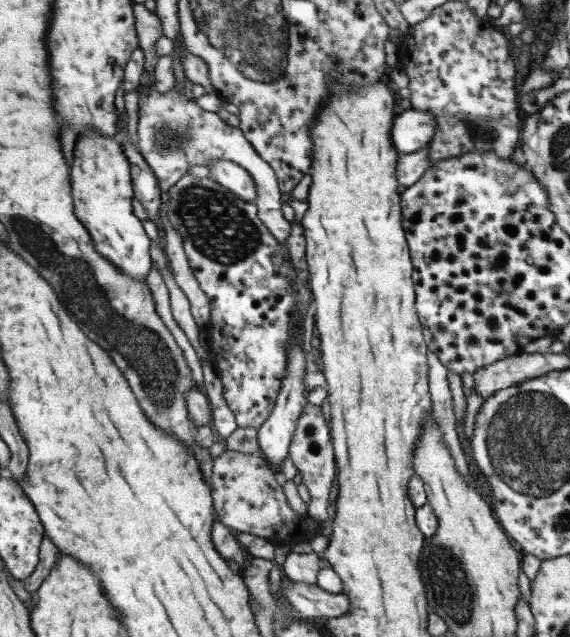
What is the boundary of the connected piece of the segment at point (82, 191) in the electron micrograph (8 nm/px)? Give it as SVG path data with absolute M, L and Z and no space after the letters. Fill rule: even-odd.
M84 128L74 147L71 195L74 214L88 229L96 251L132 279L146 279L151 270L150 246L142 221L132 212L134 189L130 161L114 137Z

